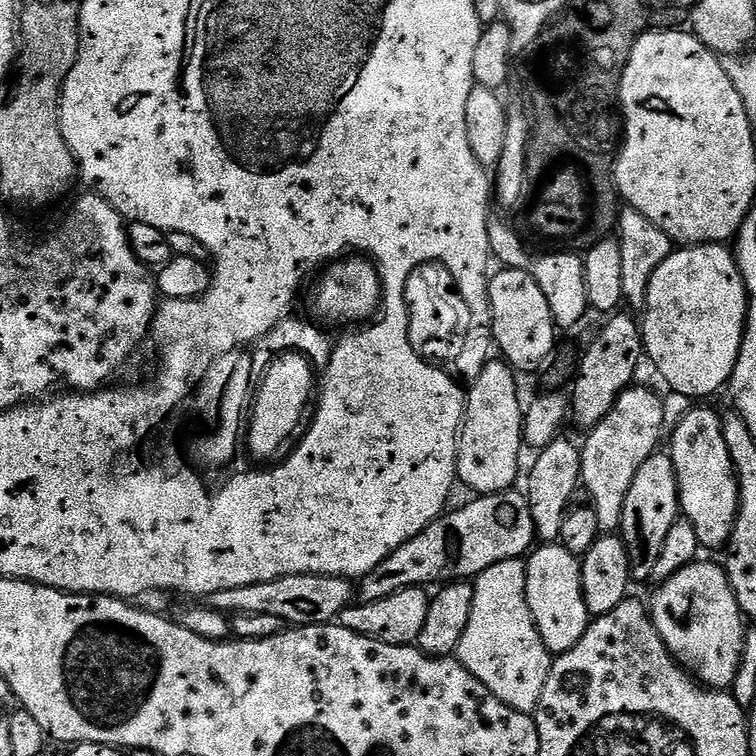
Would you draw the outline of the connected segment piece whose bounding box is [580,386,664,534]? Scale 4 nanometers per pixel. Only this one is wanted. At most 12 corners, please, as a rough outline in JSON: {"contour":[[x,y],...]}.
{"contour":[[629,386],[582,444],[601,533],[622,522],[638,466],[661,447],[664,404]]}

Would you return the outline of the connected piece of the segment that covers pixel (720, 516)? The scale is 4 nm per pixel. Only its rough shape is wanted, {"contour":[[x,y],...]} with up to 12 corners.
{"contour":[[686,413],[672,436],[683,519],[723,549],[740,486],[721,417]]}

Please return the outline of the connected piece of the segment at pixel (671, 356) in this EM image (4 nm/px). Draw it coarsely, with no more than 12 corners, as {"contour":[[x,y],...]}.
{"contour":[[731,247],[673,250],[643,351],[680,396],[734,374],[748,291]]}

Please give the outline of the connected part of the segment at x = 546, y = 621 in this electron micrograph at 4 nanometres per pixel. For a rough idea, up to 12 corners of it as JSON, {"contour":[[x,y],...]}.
{"contour":[[563,544],[527,557],[527,602],[553,654],[590,623],[581,561]]}

